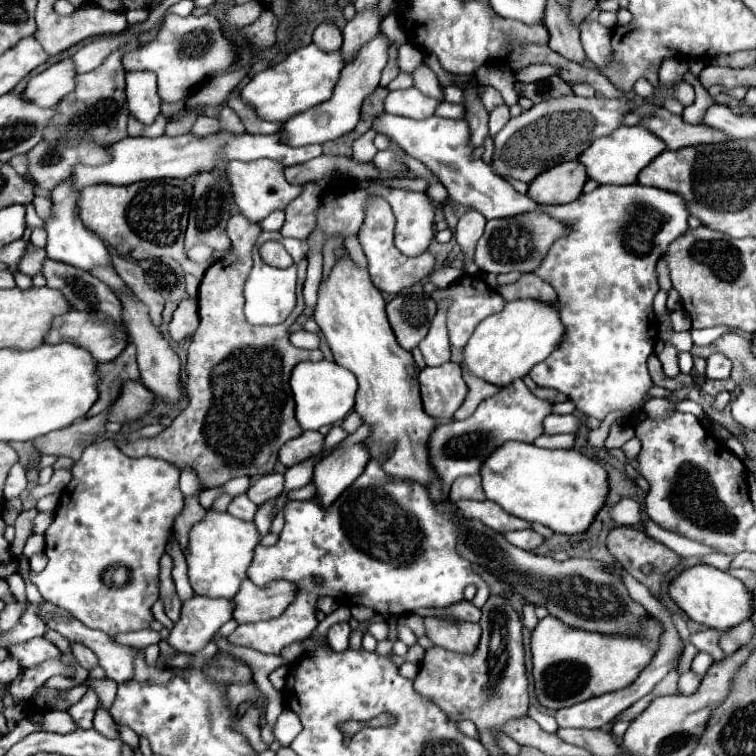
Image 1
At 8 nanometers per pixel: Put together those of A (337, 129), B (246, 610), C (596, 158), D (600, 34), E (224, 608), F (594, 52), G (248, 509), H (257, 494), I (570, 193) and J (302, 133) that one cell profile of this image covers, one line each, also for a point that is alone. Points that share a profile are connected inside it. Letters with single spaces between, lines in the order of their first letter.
A J
B
C
D F
E
G
H
I

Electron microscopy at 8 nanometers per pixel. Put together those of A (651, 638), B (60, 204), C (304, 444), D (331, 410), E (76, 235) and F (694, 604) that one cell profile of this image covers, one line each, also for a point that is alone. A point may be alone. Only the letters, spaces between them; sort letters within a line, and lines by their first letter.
A
B E
C
D
F

